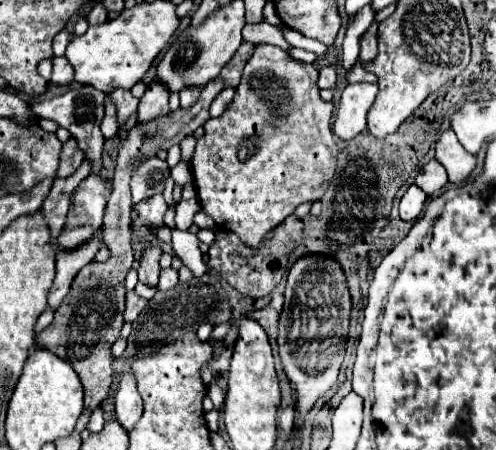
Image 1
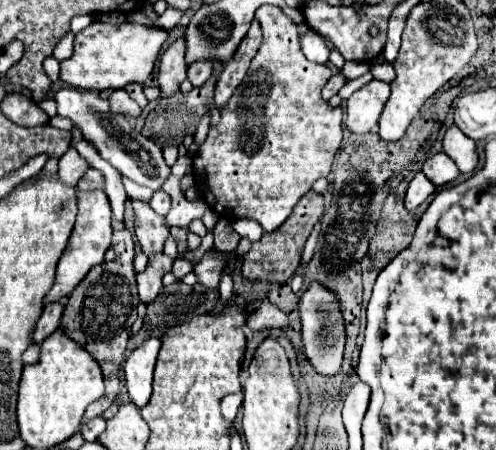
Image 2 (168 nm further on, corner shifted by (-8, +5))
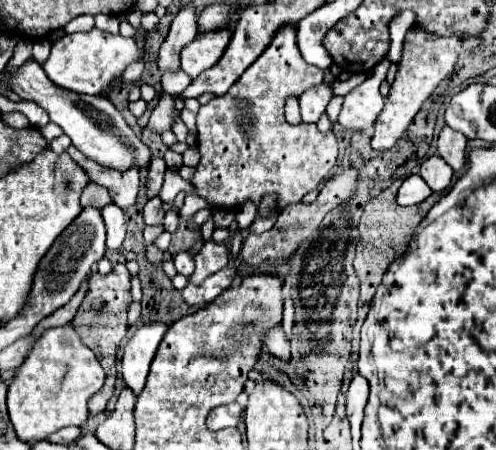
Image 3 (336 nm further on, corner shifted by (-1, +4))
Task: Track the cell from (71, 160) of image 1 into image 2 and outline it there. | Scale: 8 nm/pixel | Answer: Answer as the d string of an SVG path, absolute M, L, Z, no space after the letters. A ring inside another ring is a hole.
M88 168L86 174L84 174L84 178L80 178L80 182L78 182L78 188L80 188L80 190L96 190L96 188L104 188L100 170Z

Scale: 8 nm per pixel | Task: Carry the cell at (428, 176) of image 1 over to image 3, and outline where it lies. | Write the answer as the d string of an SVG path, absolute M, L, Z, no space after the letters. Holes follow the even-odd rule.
M433 155L421 165L419 175L435 193L443 193L451 185L453 169L439 155Z

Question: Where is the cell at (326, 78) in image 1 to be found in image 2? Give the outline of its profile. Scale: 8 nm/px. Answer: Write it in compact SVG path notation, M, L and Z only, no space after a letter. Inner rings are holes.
M334 74L334 76L326 82L326 86L324 86L324 90L322 90L324 100L330 100L334 94L338 94L338 90L344 86L344 82L346 82L346 78L344 78L342 74Z

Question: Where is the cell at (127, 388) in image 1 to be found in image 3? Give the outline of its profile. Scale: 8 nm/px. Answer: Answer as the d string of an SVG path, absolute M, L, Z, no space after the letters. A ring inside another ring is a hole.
M153 321L149 325L139 327L129 343L125 345L123 361L121 361L121 373L127 383L127 387L133 389L135 395L139 395L145 387L145 379L149 373L149 365L157 353L157 347L169 329L171 323L159 323Z

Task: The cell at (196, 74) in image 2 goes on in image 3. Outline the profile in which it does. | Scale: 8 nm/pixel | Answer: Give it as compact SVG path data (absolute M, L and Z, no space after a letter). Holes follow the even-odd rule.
M225 27L225 31L207 31L197 35L197 39L181 51L181 69L195 79L201 71L213 67L229 45L229 35L229 27Z

